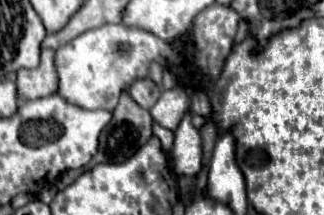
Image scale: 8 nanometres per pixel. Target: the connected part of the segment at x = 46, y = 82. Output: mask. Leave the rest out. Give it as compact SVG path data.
M44 49L40 65L36 69L18 71L18 97L22 101L48 97L58 93L58 73L54 65L54 49Z

